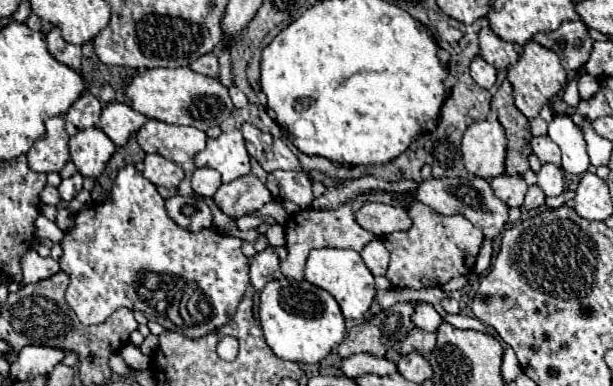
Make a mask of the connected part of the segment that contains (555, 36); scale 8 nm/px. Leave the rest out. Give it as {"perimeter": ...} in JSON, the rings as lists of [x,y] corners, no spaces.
{"perimeter":[[[582,20],[564,22],[558,30],[536,34],[534,40],[560,56],[568,76],[574,76],[574,72],[588,62],[594,44],[588,34],[588,26]]]}

